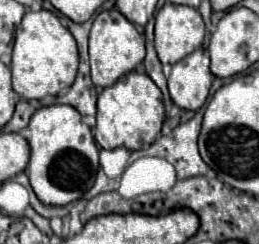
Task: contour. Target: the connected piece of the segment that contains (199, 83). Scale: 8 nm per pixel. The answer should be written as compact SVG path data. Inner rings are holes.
M194 50L172 66L168 76L168 90L176 106L198 110L206 102L212 84L212 72L208 66L210 58L204 50Z

